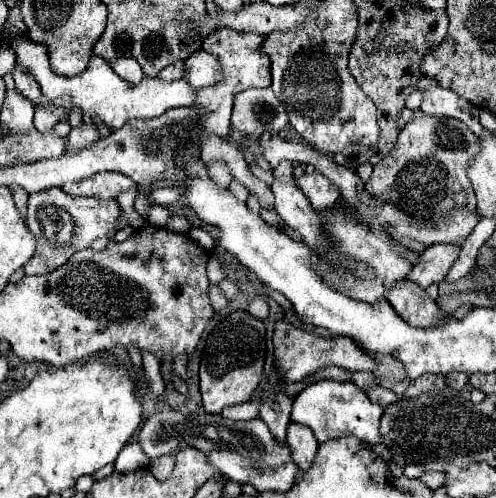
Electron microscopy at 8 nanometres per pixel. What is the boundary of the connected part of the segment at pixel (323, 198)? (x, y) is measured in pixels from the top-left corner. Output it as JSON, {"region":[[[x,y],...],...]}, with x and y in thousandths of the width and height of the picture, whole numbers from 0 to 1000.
{"region":[[[641,343],[637,347],[617,347],[617,351],[601,355],[597,371],[621,396],[621,404],[629,408],[629,416],[637,424],[669,416],[677,408],[677,400],[685,396],[681,380],[665,367],[665,359],[653,355],[649,347],[641,347]]]}

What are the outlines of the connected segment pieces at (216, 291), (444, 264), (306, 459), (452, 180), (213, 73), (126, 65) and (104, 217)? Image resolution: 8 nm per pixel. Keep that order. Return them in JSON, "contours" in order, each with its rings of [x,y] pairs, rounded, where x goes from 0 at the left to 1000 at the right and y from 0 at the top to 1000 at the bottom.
{"contours":[[[[425,572],[421,584],[421,596],[425,604],[425,612],[433,627],[442,627],[450,622],[460,610],[460,602],[448,590],[442,572]]],[[[907,488],[867,492],[851,504],[843,528],[831,536],[831,548],[823,548],[823,560],[839,564],[851,580],[859,580],[871,568],[887,568],[915,532],[915,524],[923,520],[923,512],[927,512],[923,492]]],[[[585,849],[577,890],[585,894],[589,926],[609,946],[617,946],[629,934],[637,906],[641,906],[641,890],[637,890],[637,878],[629,873],[629,865],[621,865],[621,857],[605,857],[605,849]]],[[[843,223],[806,263],[794,299],[754,335],[736,380],[766,408],[794,408],[851,456],[863,452],[859,444],[903,440],[927,416],[956,424],[960,400],[952,367],[940,355],[940,335],[960,315],[960,303],[968,303],[964,275],[927,239],[867,235]]],[[[395,102],[387,106],[379,118],[375,118],[375,151],[371,159],[391,175],[391,179],[403,179],[403,175],[419,175],[419,171],[431,171],[448,159],[448,139],[435,122],[431,110],[415,106],[415,102]]],[[[238,114],[230,122],[222,122],[222,135],[258,167],[270,167],[278,171],[286,159],[290,159],[290,143],[286,135],[274,127],[274,118],[262,118],[262,114]]],[[[97,380],[56,400],[52,452],[73,476],[73,504],[65,520],[48,532],[52,552],[89,552],[121,532],[129,532],[153,504],[181,496],[198,476],[218,476],[242,440],[242,412],[234,400],[194,400],[194,396],[141,396],[125,380]]]]}

